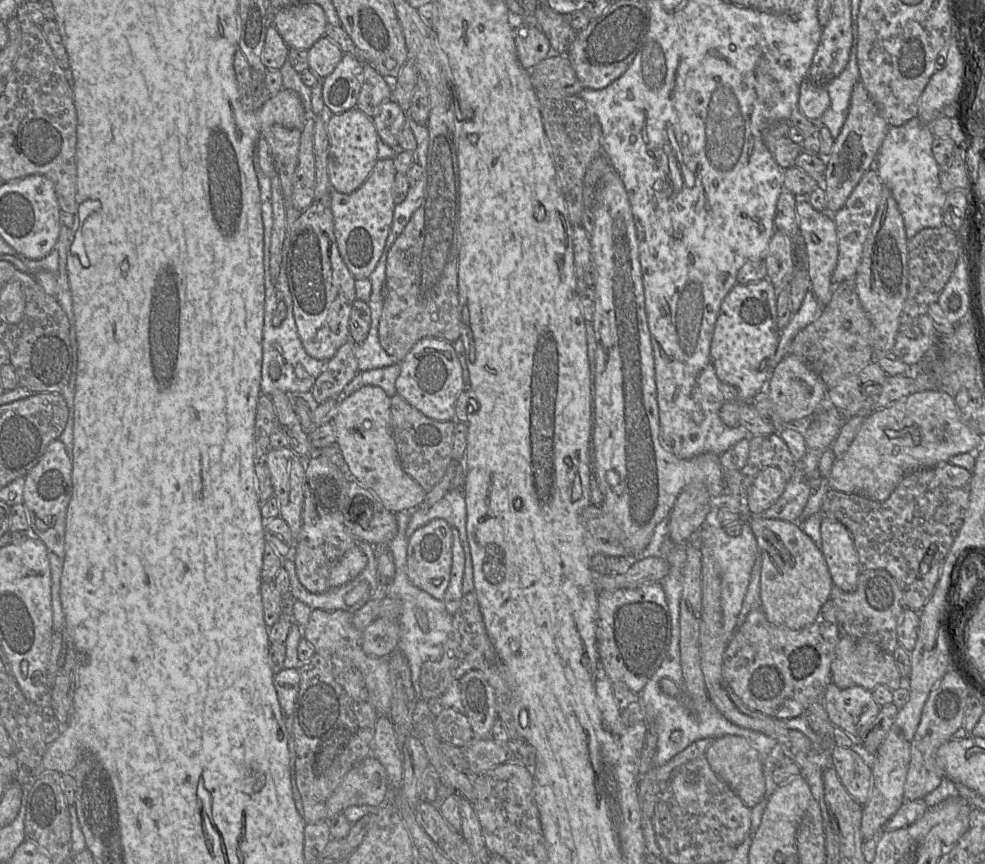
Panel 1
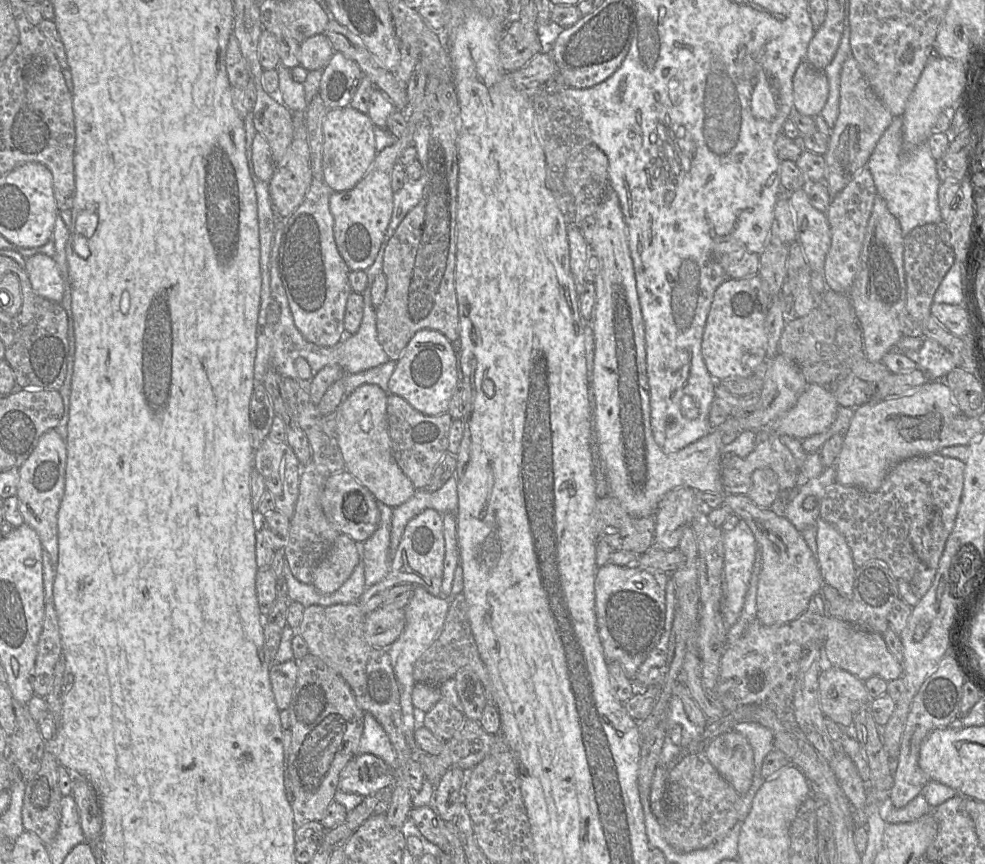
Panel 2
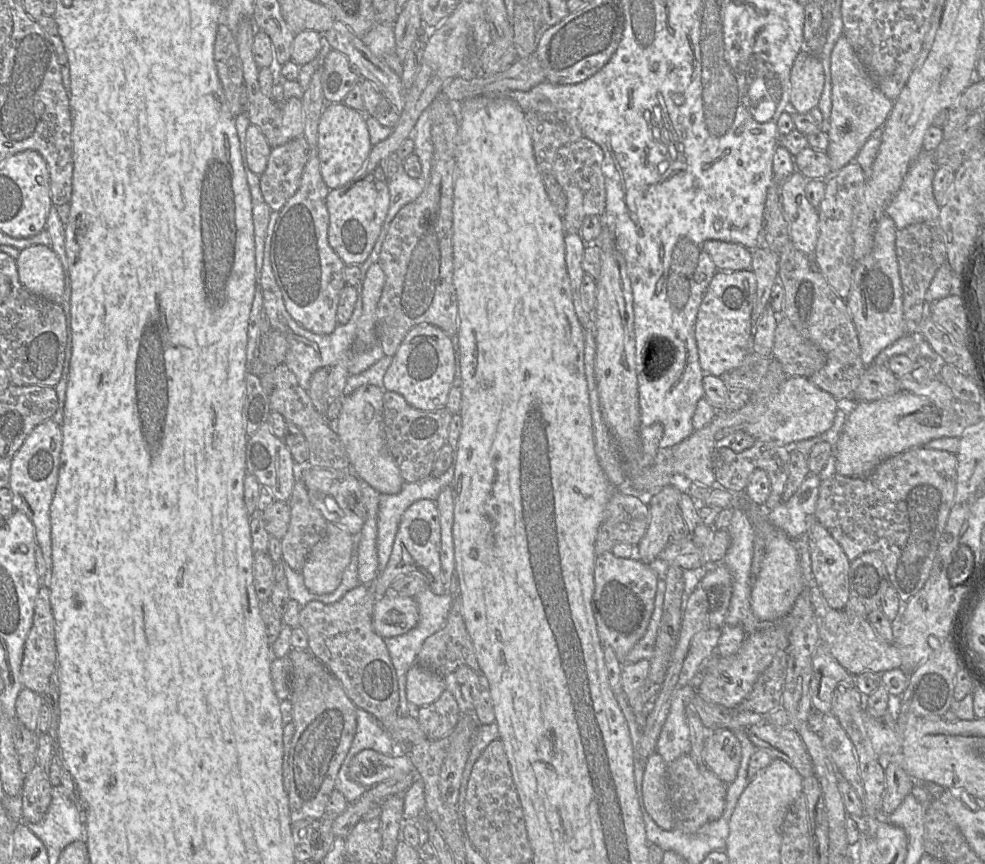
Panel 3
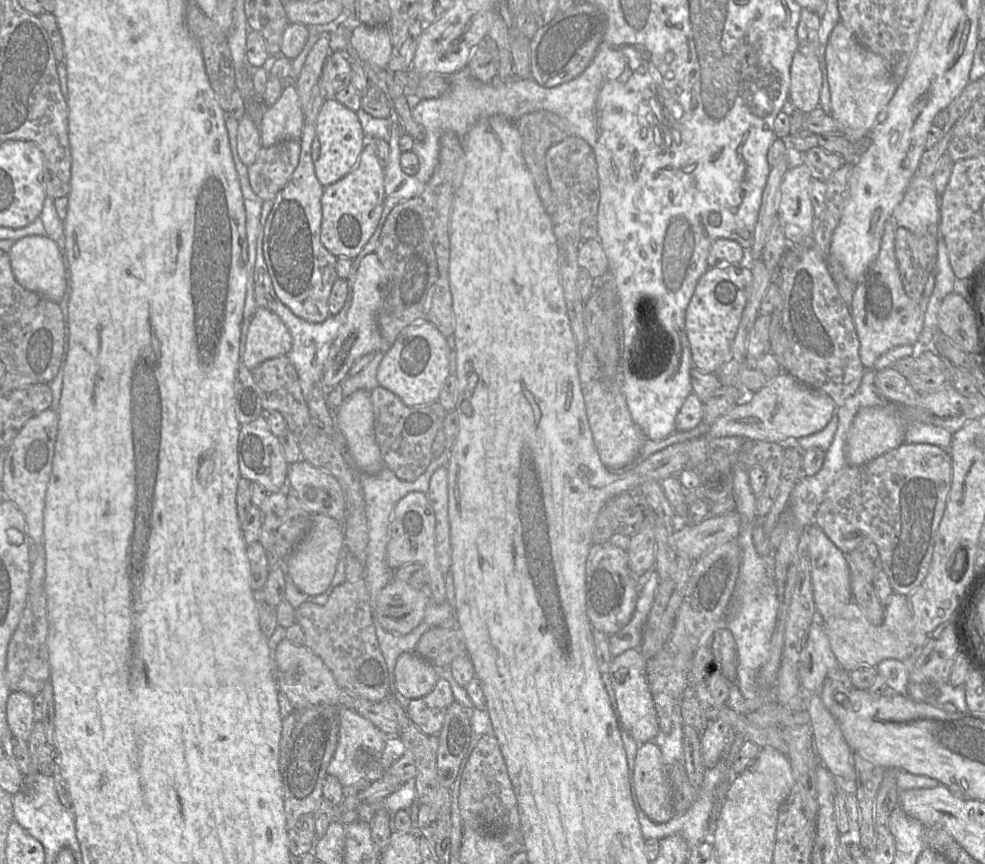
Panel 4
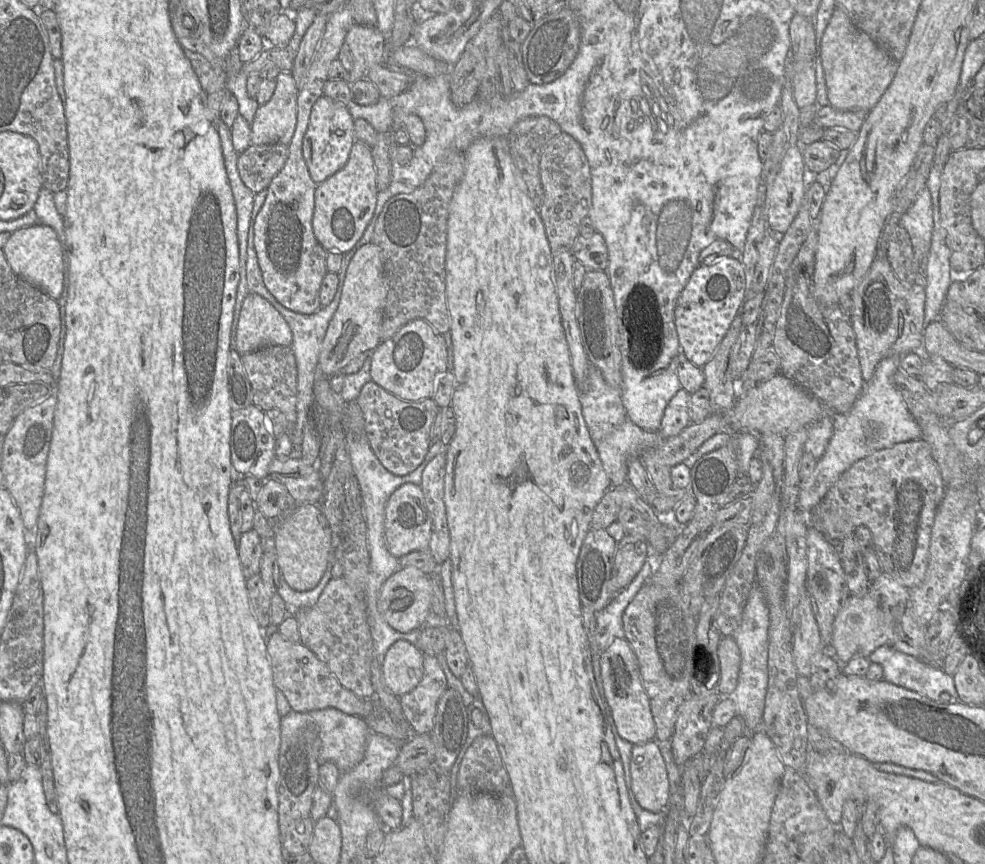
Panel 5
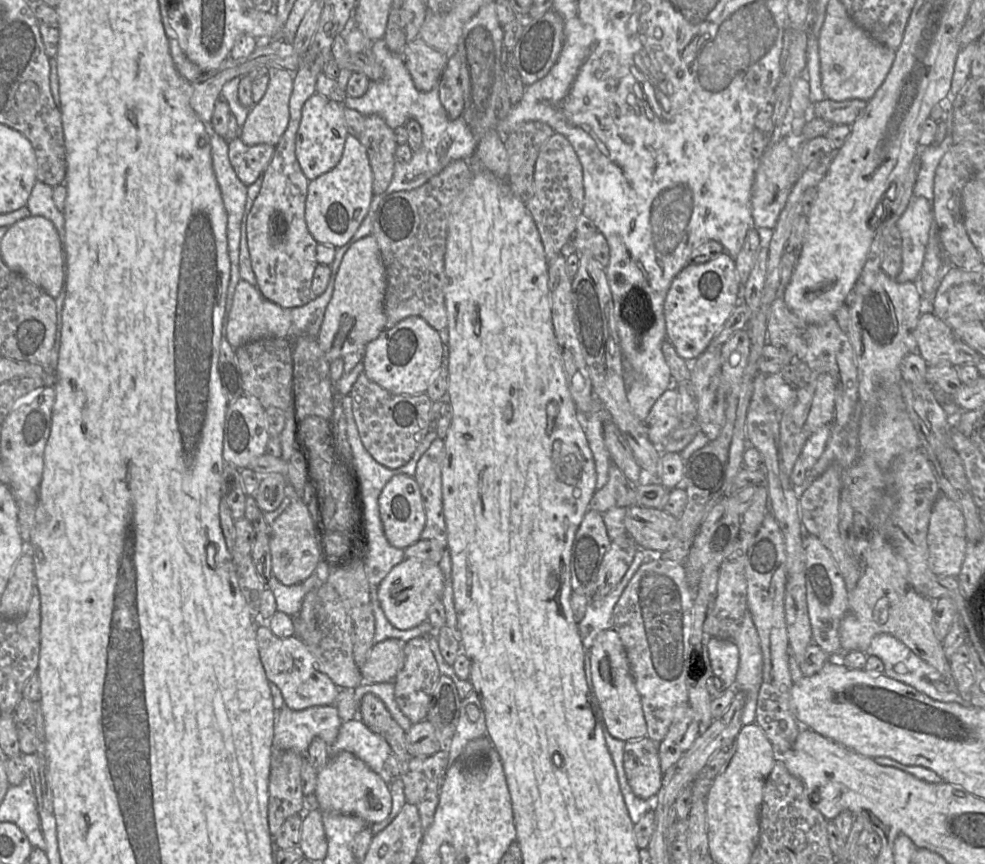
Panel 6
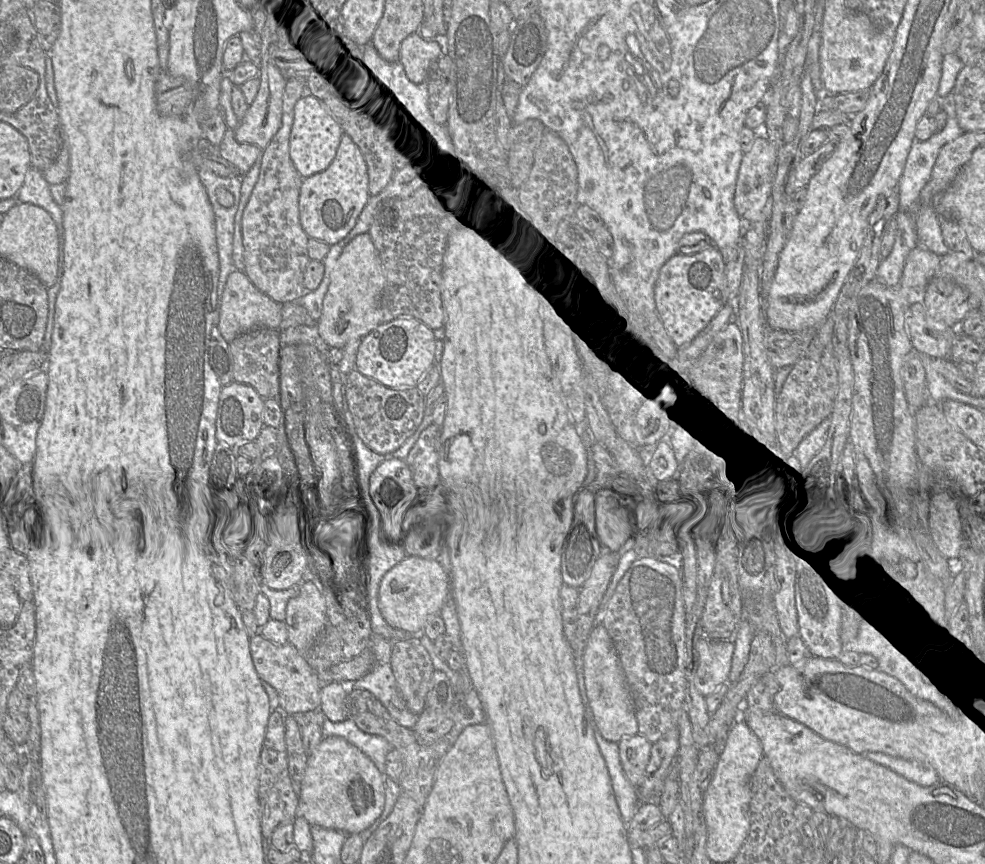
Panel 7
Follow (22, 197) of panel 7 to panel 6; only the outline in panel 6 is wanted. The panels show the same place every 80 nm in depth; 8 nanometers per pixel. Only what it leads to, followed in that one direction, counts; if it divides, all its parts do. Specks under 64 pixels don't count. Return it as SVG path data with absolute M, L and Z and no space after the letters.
M37 180L25 207L29 209L31 215L42 216L53 223L63 250L65 240L64 217L63 213L55 206L53 188Z

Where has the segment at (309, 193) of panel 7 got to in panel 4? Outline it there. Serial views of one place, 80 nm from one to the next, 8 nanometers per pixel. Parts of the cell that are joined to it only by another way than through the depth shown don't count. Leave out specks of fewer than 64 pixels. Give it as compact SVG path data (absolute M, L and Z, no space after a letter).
M366 141L356 166L337 182L324 187L320 239L336 257L356 258L374 234L384 209L385 168L373 141Z

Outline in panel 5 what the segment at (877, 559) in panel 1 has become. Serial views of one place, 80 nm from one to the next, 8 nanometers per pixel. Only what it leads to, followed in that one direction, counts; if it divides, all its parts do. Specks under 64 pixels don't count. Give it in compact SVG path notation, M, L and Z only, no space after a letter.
M920 438L876 450L856 461L839 477L822 501L811 511L808 521L826 535L831 543L840 543L851 536L858 526L868 527L872 534L873 549L884 574L912 590L920 586L925 578L929 564L931 531L937 508L945 491L946 486L932 457L931 448Z

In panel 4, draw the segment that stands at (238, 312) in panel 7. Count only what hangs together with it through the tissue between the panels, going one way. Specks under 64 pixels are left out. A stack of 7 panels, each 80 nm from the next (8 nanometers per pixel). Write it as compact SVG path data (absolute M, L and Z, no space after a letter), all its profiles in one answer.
M257 307L250 321L242 363L251 371L266 360L285 356L292 348L292 336L281 319L270 310Z

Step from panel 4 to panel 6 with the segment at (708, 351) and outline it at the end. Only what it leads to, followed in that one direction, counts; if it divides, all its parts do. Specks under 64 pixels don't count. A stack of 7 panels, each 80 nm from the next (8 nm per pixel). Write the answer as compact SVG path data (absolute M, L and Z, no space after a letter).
M727 253L702 263L686 266L672 281L664 303L667 339L679 356L693 363L708 348L715 334L722 328L738 304L741 284L736 271L735 260Z

